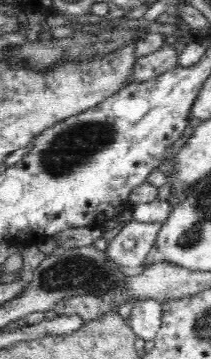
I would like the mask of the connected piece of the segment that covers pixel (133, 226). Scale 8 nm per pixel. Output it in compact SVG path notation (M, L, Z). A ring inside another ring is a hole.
M135 219L129 221L119 231L119 234L108 243L105 254L119 266L143 267L147 253L155 245L161 224L147 224L137 222Z

